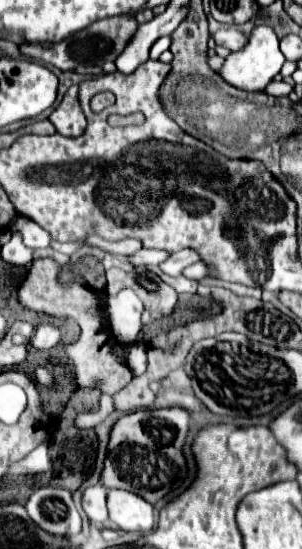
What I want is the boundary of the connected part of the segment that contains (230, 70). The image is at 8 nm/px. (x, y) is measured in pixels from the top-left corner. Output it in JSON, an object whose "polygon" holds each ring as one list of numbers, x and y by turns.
{"polygon":[[258,26,258,30,252,32,248,44,242,50,230,52,224,58,224,64,218,70,218,74,234,88,240,88,246,92,264,92,266,84,272,82,272,78,280,72,284,62,286,62,286,58,282,56,282,52,278,48,278,38,276,38,274,30,270,26]]}

